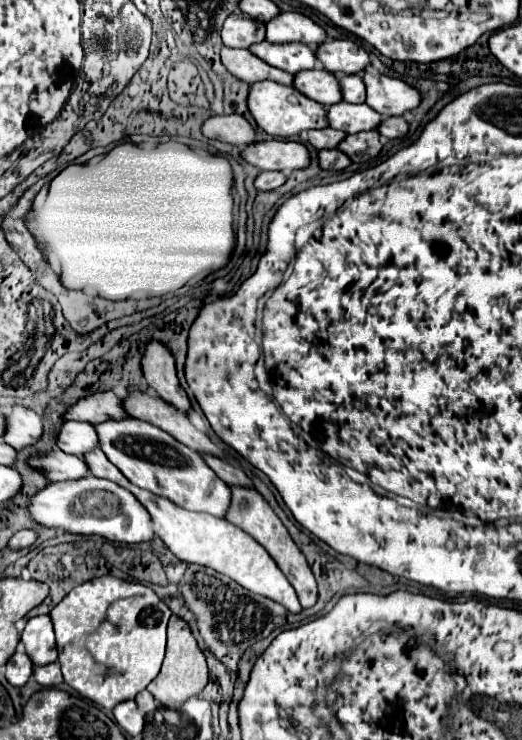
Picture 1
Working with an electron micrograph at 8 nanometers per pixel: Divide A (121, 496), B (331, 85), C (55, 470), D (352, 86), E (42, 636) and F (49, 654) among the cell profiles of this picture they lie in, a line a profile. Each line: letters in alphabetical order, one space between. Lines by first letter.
A
B
C
D
E F

